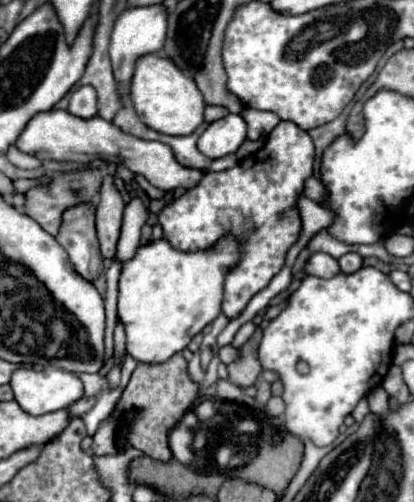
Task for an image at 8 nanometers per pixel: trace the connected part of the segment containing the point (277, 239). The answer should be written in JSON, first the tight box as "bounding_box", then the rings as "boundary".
{"bounding_box":[158,120,314,320],"boundary":[[[282,120],[266,138],[266,144],[250,154],[248,158],[240,160],[234,168],[222,172],[208,172],[204,178],[194,186],[194,190],[184,192],[172,204],[166,204],[158,212],[158,224],[164,230],[164,238],[182,252],[198,252],[212,248],[222,236],[232,234],[240,242],[240,260],[224,280],[224,298],[222,298],[222,312],[232,320],[242,314],[250,298],[266,288],[270,280],[280,272],[286,260],[288,248],[298,240],[302,232],[302,220],[298,210],[298,198],[304,192],[304,182],[314,172],[314,142],[306,130],[296,126],[294,122]]]}

